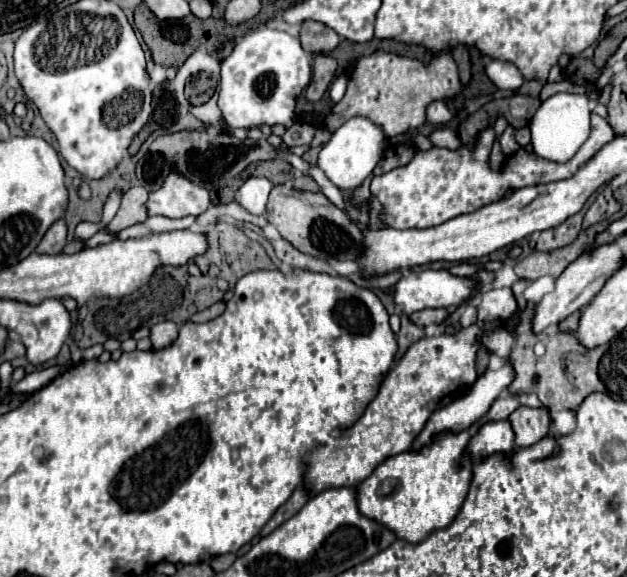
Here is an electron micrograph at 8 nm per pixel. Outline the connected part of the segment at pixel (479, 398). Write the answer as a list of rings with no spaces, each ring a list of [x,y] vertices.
[[[505,363],[499,371],[485,371],[485,375],[481,375],[481,377],[475,381],[475,385],[471,387],[471,391],[469,391],[467,395],[455,399],[453,403],[445,405],[443,409],[435,411],[435,413],[429,417],[427,425],[423,427],[423,431],[419,433],[419,437],[415,439],[413,449],[419,449],[419,447],[427,445],[427,443],[431,441],[431,435],[435,435],[435,433],[441,433],[441,431],[461,431],[461,429],[473,425],[475,421],[479,421],[479,419],[489,411],[491,403],[499,397],[499,393],[501,393],[511,381],[513,381],[513,367],[511,367],[509,363]]]

